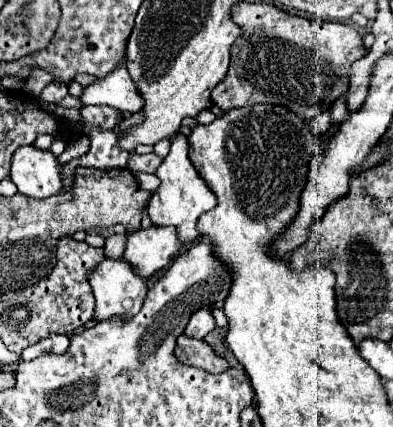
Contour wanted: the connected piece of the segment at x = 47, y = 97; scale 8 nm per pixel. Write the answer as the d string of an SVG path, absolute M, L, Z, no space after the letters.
M52 81L50 85L44 87L44 91L40 93L40 99L46 101L46 103L62 103L64 99L68 97L68 87L64 83L58 83L58 81Z

